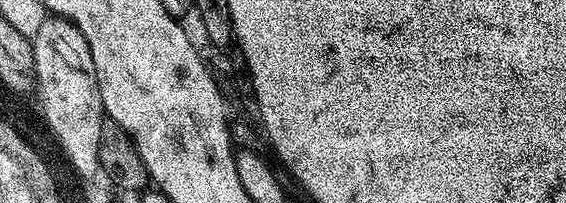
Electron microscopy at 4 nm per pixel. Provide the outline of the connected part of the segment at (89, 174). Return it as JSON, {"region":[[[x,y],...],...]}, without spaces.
{"region":[[[49,16],[31,43],[35,90],[43,102],[44,121],[58,133],[65,150],[72,154],[80,182],[91,187],[107,176],[100,164],[100,138],[105,127],[105,113],[92,52],[75,24],[63,17]]]}

